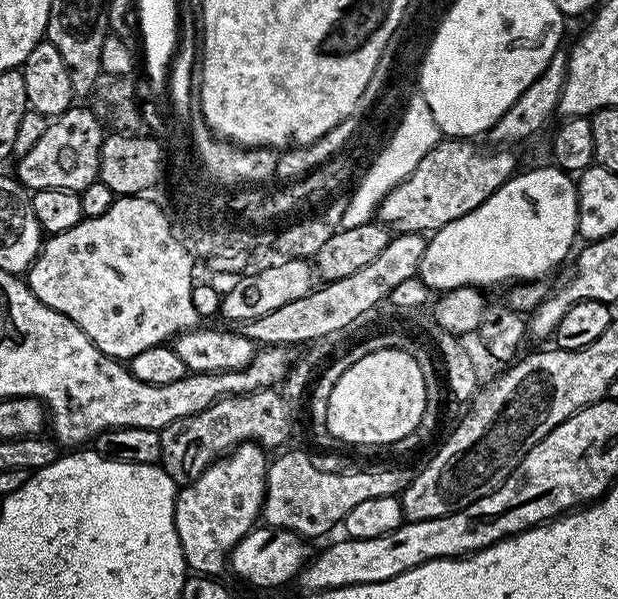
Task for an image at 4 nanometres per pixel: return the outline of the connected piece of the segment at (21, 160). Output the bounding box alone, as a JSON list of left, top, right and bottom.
[16,107,104,191]

